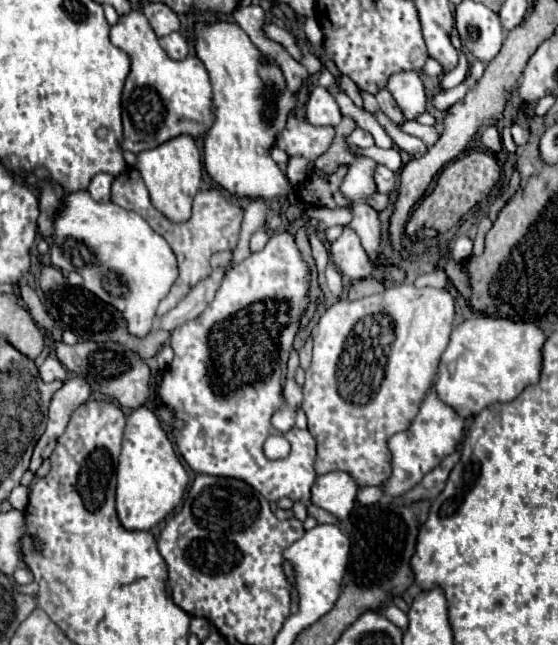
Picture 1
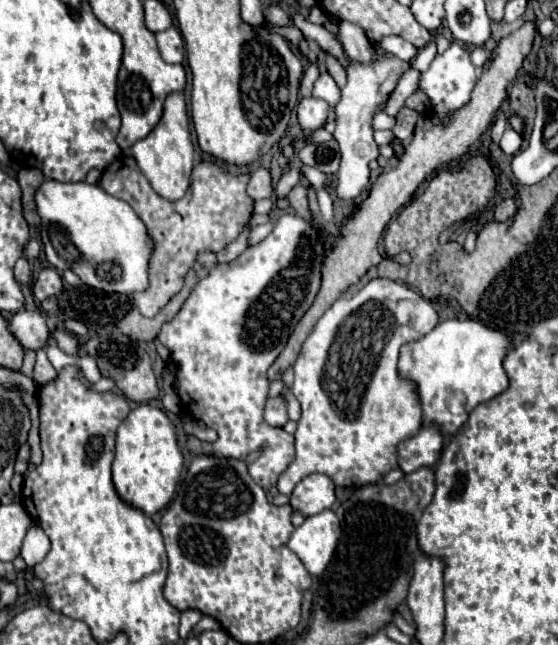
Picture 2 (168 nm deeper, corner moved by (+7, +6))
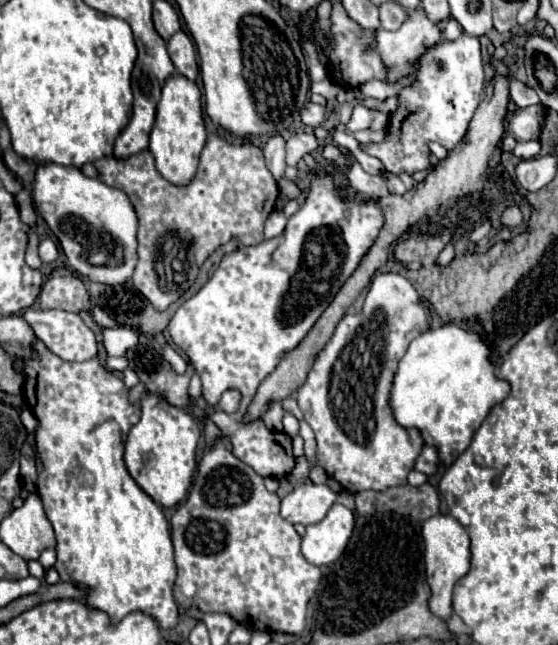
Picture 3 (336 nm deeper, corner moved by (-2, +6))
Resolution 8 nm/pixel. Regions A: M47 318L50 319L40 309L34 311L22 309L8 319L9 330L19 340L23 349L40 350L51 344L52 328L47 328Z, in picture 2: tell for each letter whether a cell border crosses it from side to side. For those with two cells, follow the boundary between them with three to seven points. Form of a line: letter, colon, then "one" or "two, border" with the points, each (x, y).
A: one

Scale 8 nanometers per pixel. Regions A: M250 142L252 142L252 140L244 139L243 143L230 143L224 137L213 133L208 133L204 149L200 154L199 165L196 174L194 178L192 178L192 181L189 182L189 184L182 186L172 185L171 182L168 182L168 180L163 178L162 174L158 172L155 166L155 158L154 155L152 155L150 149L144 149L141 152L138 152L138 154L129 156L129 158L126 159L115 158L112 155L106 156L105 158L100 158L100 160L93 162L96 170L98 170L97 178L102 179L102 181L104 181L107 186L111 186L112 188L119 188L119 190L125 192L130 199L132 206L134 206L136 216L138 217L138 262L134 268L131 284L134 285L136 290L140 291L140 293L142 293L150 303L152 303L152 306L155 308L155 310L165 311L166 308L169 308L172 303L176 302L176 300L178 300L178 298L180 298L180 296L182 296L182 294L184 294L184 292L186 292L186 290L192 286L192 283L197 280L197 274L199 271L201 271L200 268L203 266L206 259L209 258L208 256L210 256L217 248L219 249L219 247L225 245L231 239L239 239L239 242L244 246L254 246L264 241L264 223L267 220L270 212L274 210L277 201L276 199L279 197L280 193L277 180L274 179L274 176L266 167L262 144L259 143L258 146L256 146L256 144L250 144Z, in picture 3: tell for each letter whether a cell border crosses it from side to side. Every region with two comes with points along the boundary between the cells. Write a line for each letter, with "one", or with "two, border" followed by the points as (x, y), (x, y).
A: one

